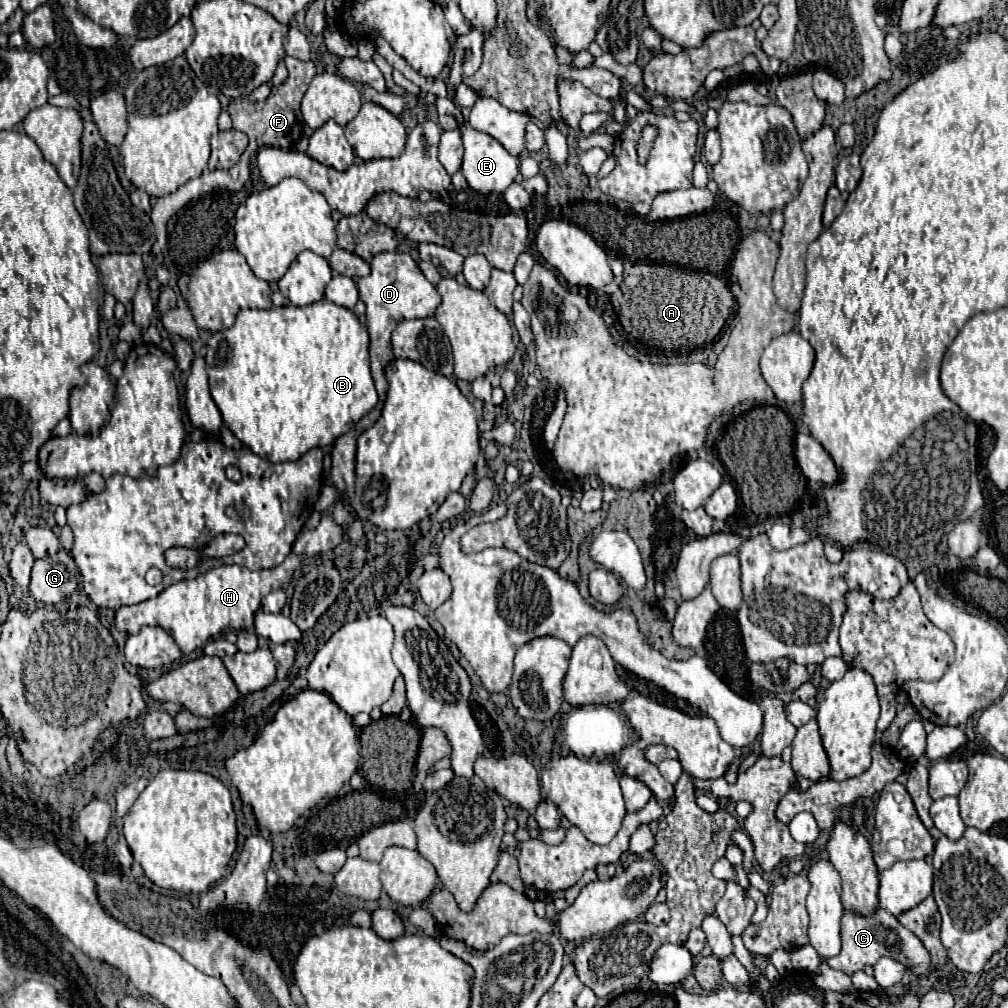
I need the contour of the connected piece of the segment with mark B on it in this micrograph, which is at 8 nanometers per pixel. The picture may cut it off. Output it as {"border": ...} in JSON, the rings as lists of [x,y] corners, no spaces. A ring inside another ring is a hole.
{"border":[[[319,300],[309,306],[281,306],[281,308],[246,309],[237,314],[237,320],[233,328],[215,332],[211,340],[207,342],[207,354],[205,354],[205,364],[207,364],[207,376],[209,376],[209,390],[211,398],[217,404],[223,424],[245,444],[249,446],[257,456],[269,458],[271,462],[291,462],[301,458],[301,454],[309,452],[311,448],[325,448],[331,446],[341,434],[345,434],[351,426],[355,426],[363,416],[369,414],[369,410],[377,404],[377,392],[373,386],[373,378],[369,372],[369,334],[367,328],[357,320],[357,316],[343,308],[337,306],[329,300]]]}

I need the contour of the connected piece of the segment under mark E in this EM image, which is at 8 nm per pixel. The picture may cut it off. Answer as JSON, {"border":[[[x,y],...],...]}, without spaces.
{"border":[[[469,122],[463,123],[459,130],[462,135],[463,144],[465,144],[465,156],[463,156],[463,166],[461,172],[467,180],[467,184],[479,192],[479,194],[489,194],[489,192],[505,192],[509,184],[517,178],[519,174],[519,158],[511,156],[495,138],[489,134],[477,132],[469,126]]]}

